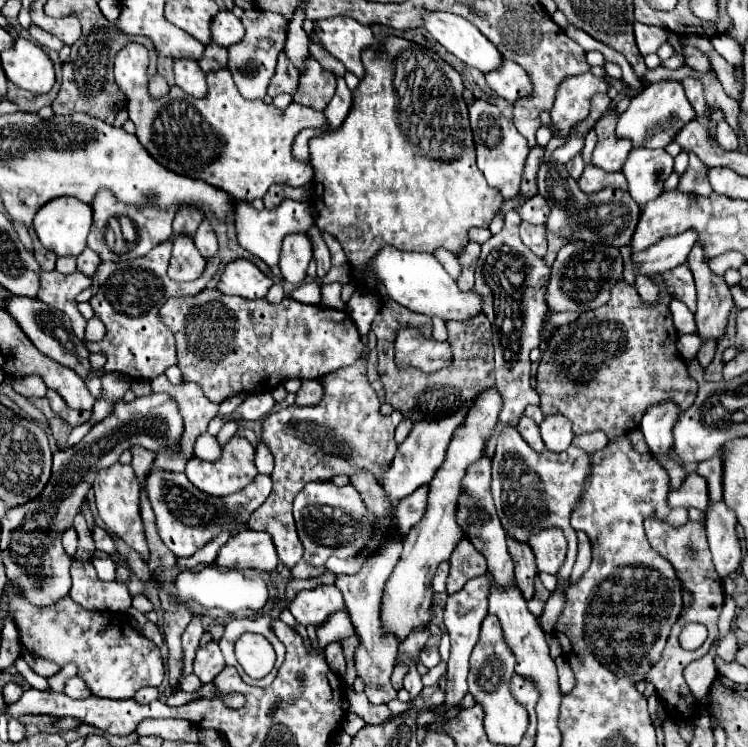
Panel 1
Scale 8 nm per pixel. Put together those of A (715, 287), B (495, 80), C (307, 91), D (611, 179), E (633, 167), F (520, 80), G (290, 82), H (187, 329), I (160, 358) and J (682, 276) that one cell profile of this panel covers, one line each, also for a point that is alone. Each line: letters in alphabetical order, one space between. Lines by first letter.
A
B F
C
D
E
G
H
I
J

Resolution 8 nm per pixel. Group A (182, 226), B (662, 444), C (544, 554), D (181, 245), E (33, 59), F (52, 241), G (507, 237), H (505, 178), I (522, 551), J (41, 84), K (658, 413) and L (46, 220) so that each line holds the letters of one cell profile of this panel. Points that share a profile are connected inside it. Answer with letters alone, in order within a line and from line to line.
A
B K
C
D
E J
F L
G
H
I

